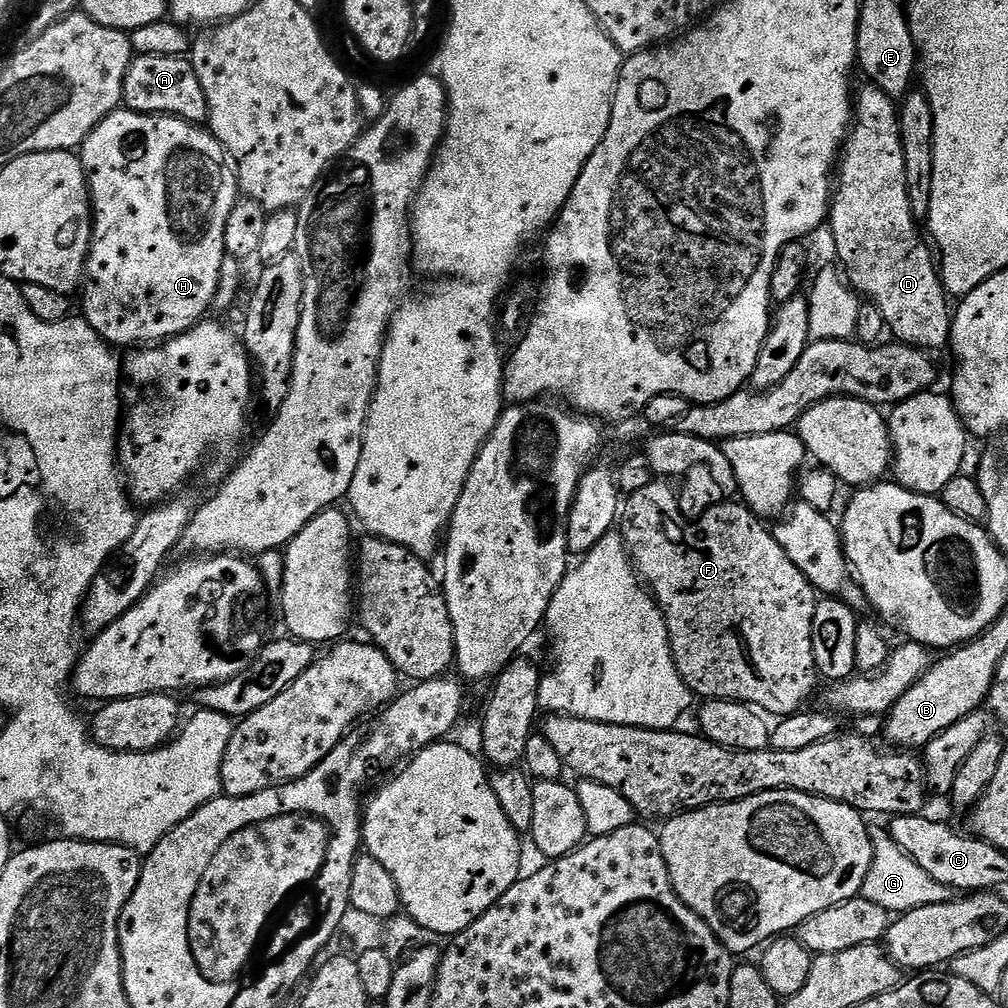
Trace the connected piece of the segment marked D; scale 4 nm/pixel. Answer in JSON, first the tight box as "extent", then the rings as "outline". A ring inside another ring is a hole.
{"extent":[830,83,954,350],"outline":[[[865,83],[863,87],[854,100],[854,123],[842,145],[838,187],[830,205],[832,240],[836,243],[839,267],[853,289],[880,308],[887,331],[891,335],[893,332],[899,343],[925,350],[947,349],[952,338],[954,312],[950,304],[948,308],[950,297],[938,271],[937,257],[931,247],[928,249],[924,245],[920,228],[916,225],[919,224],[918,218],[912,213],[910,194],[906,188],[906,158],[902,150],[898,104],[872,84]]]}

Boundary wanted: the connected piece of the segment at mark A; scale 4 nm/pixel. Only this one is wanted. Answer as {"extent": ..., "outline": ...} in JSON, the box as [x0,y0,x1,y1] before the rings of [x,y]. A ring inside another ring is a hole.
{"extent":[122,55,208,125],"outline":[[[133,55],[132,65],[126,70],[122,104],[130,112],[176,116],[191,124],[203,125],[208,118],[208,103],[202,90],[202,82],[198,82],[198,74],[191,59],[183,56]]]}

